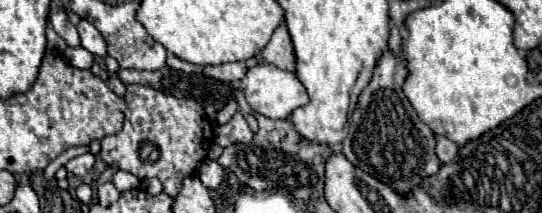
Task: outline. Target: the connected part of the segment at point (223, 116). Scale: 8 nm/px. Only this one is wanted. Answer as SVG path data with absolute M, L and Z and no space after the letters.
M234 99L230 100L219 112L217 115L217 123L219 125L224 125L227 123L231 117L236 113L237 103Z

